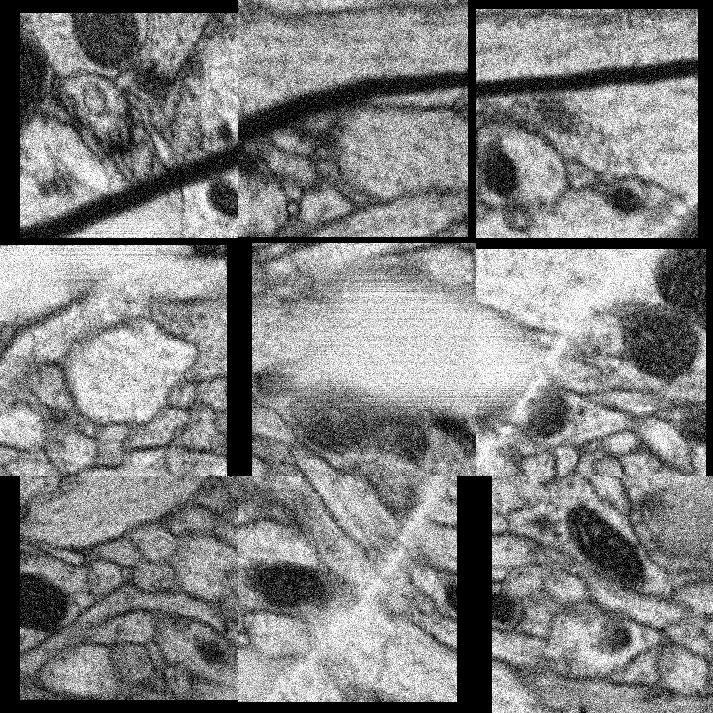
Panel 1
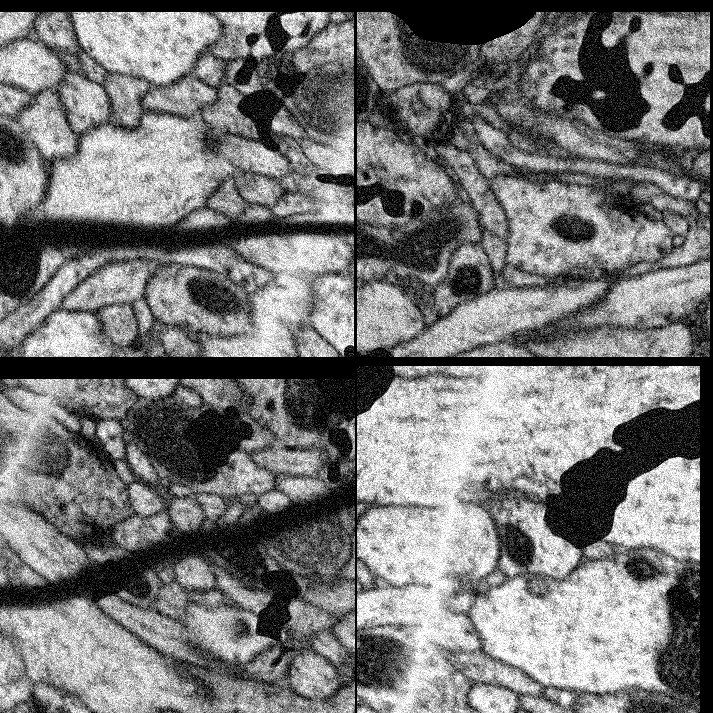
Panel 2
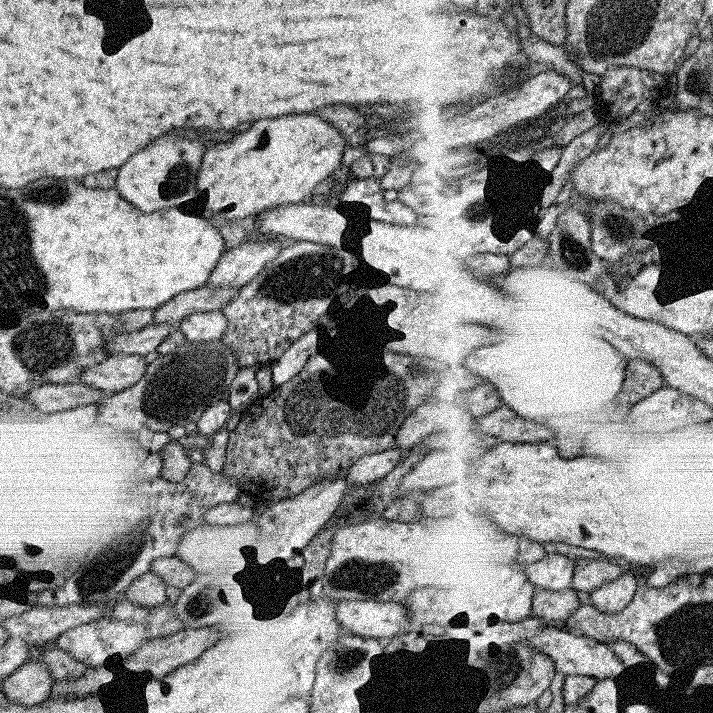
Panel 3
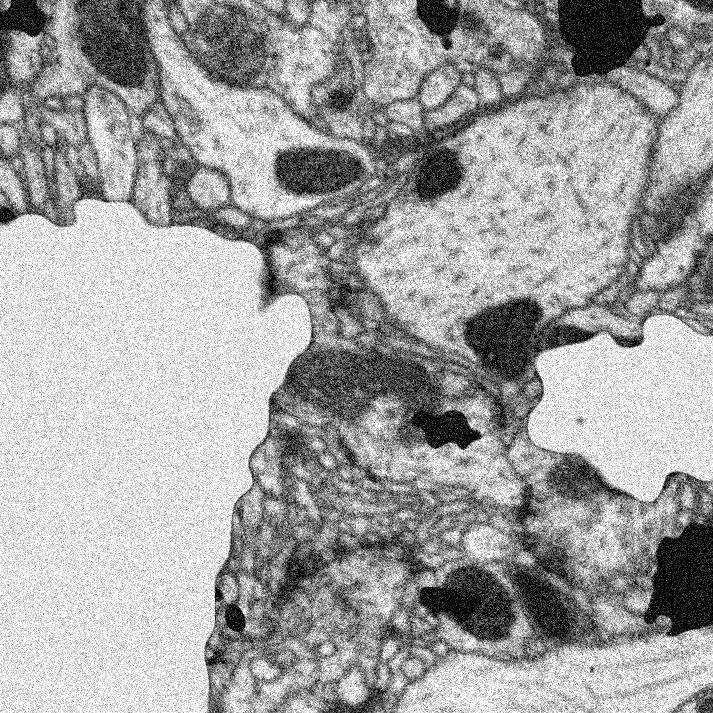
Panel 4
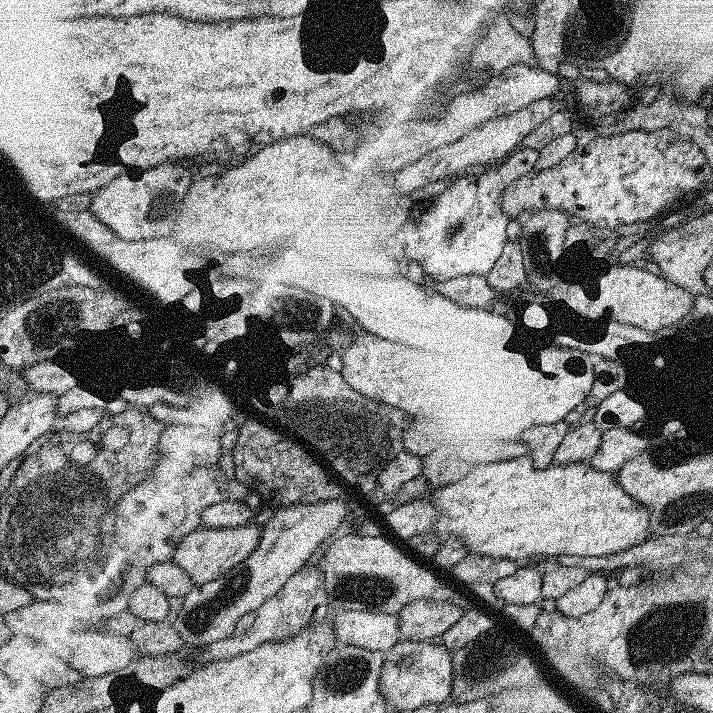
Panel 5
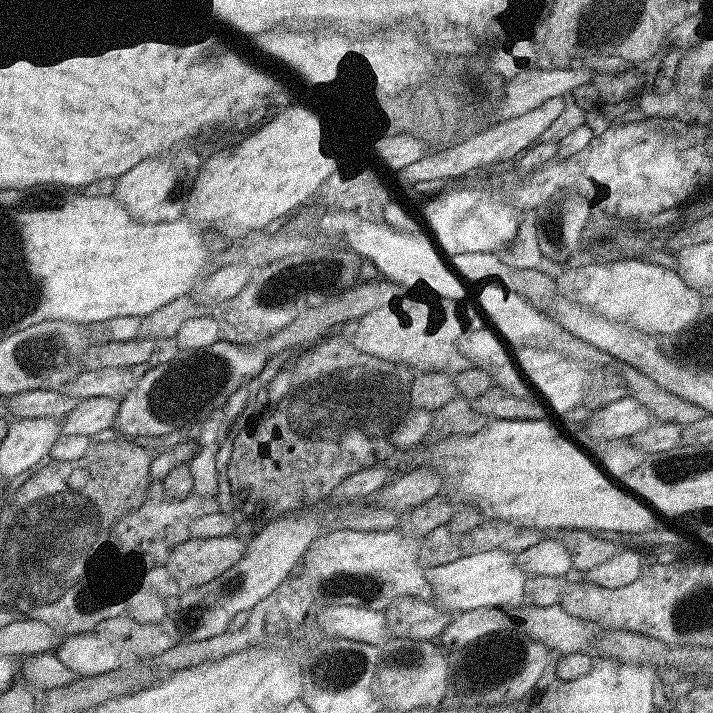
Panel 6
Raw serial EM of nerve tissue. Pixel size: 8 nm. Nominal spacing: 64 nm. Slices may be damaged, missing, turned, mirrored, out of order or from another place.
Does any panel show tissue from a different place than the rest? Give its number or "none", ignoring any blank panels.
4

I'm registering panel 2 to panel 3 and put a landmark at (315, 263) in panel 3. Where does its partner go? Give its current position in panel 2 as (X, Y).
(381, 648)

